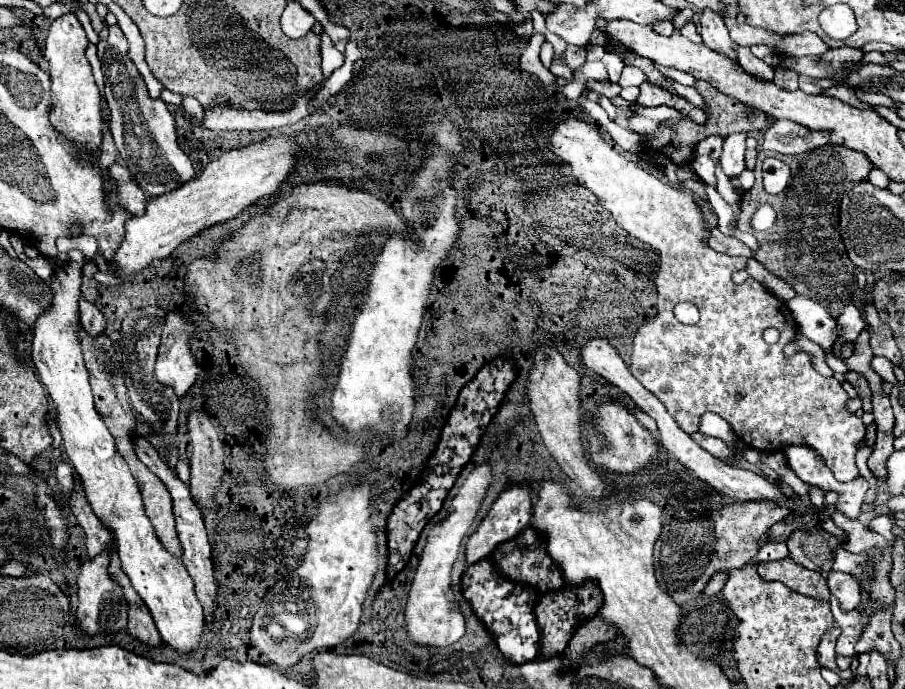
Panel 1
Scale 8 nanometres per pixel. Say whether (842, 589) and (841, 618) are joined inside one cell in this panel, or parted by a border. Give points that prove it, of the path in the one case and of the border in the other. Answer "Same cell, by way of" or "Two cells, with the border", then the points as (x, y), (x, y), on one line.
Two cells, with the border (832, 594), (835, 595), (837, 599), (839, 599), (839, 603), (841, 603), (841, 611), (843, 611), (843, 613), (849, 614), (849, 612), (858, 608)

